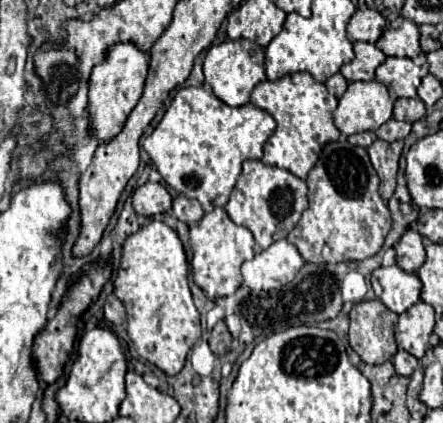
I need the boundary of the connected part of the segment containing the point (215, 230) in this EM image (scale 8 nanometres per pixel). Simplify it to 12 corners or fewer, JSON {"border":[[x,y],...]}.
{"border":[[223,207],[189,227],[193,281],[233,295],[253,259],[249,229]]}

